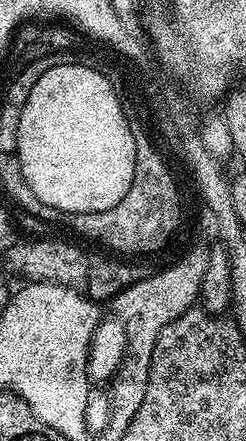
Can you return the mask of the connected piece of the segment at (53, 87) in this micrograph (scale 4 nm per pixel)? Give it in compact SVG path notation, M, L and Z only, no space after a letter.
M70 63L44 72L39 77L39 81L35 83L35 87L32 88L31 95L23 100L20 110L16 156L22 165L23 179L27 179L27 187L31 187L31 191L35 191L35 195L43 203L47 203L47 207L55 207L64 213L98 213L99 211L107 211L111 207L115 207L115 203L119 203L119 199L123 199L123 195L127 195L135 175L135 155L137 152L135 151L135 139L133 138L134 126L123 111L116 91L105 78L100 68L92 69L89 65Z

